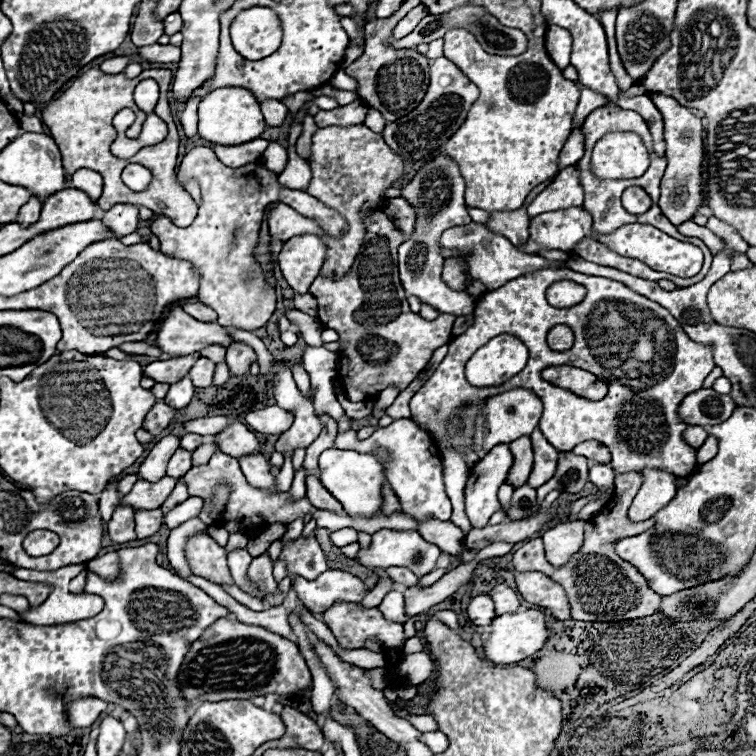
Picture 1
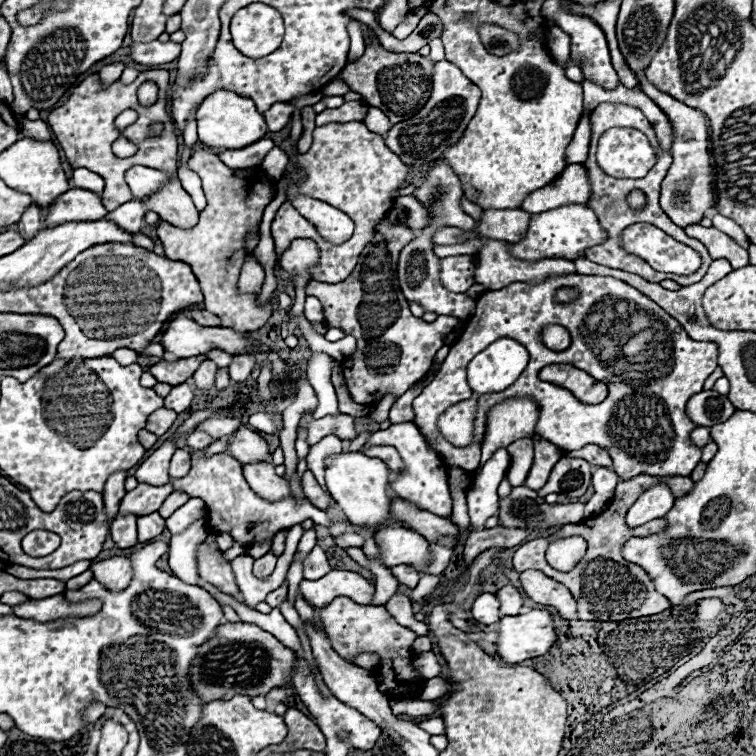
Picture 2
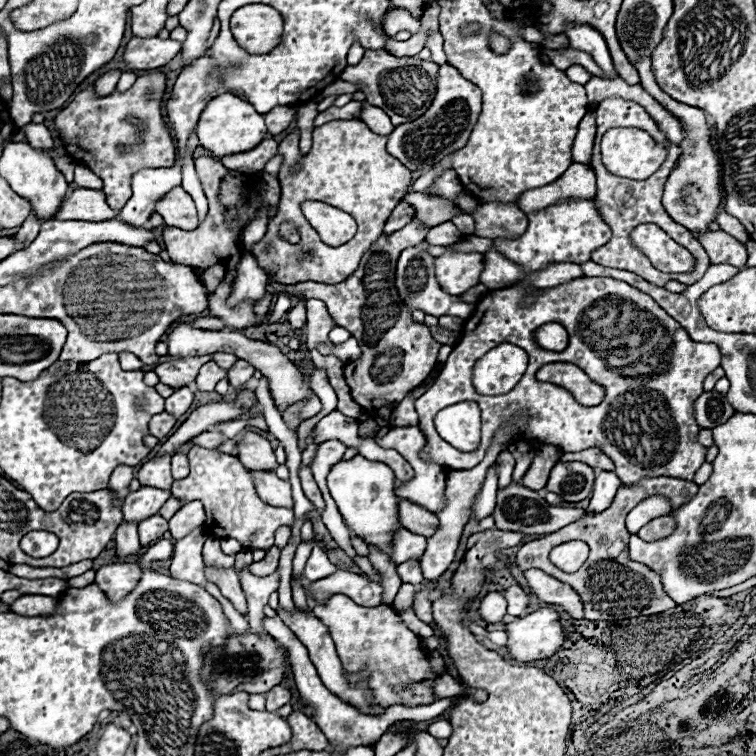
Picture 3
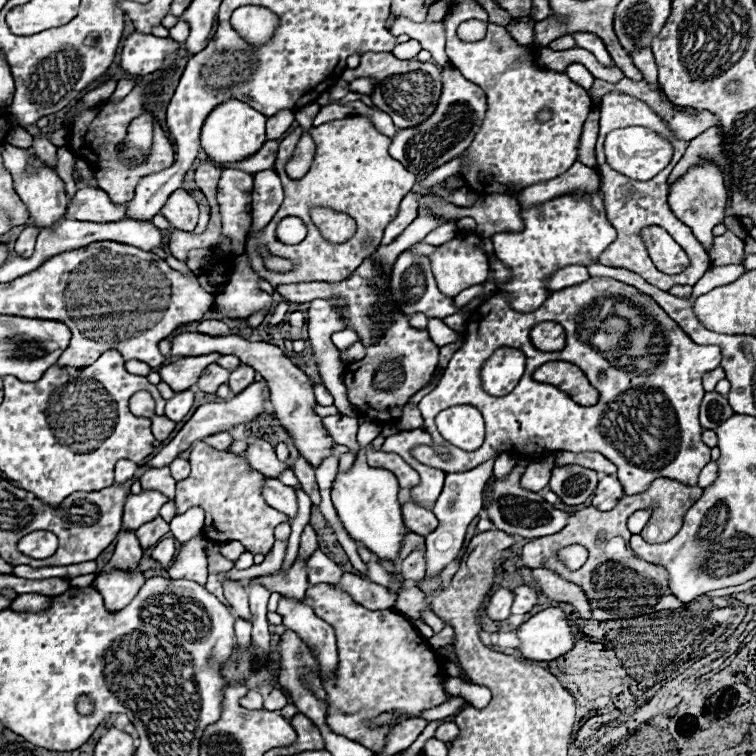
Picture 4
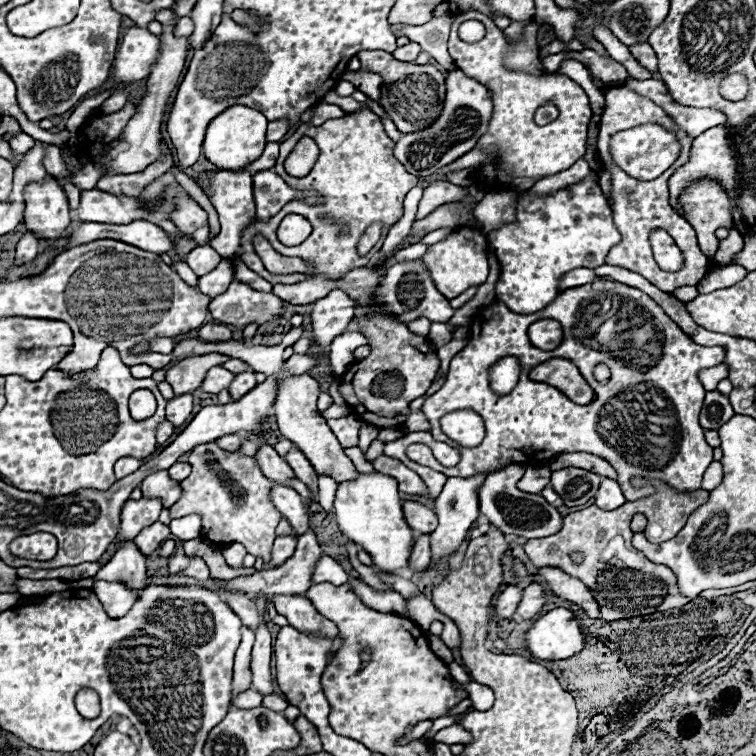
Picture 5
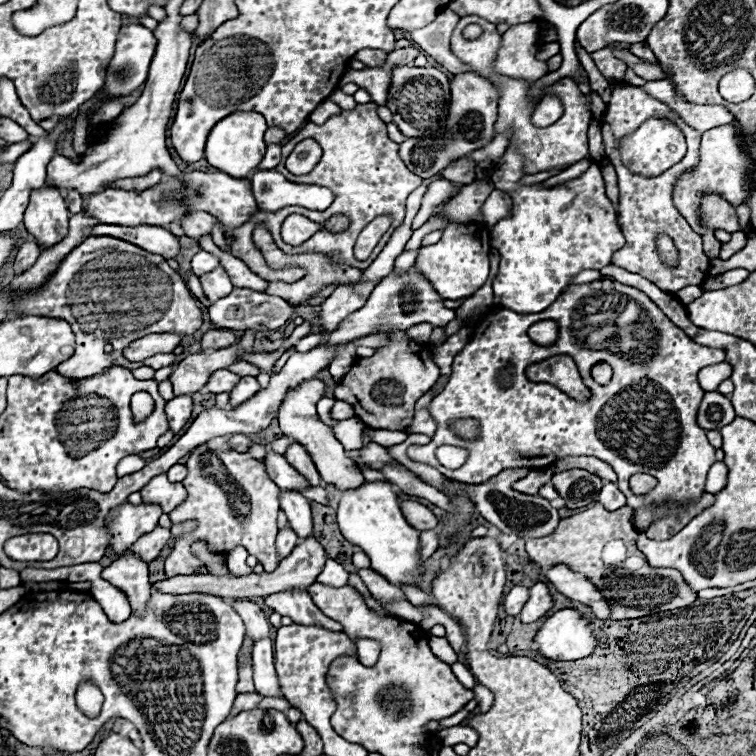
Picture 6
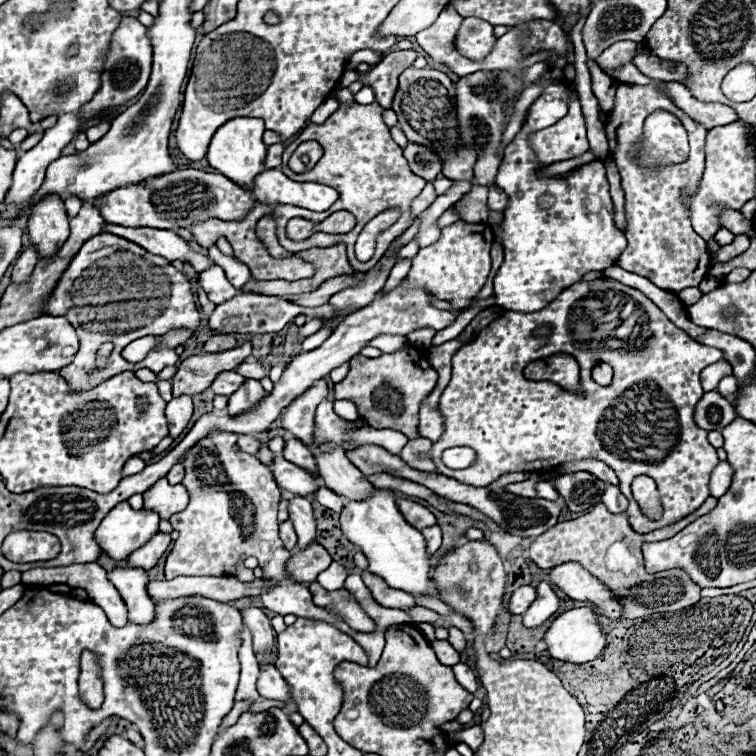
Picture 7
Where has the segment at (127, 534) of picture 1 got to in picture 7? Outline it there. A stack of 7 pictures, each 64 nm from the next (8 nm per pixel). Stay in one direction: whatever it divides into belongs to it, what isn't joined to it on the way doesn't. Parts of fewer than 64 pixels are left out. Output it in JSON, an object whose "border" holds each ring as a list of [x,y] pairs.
{"border":[[[118,564],[106,576],[122,594],[122,600],[128,606],[130,622],[148,624],[154,620],[154,600],[148,596],[148,572],[144,568]]]}

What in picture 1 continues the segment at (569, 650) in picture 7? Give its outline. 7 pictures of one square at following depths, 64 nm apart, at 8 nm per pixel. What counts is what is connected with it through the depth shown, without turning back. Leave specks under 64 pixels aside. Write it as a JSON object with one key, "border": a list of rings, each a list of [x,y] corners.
{"border":[[[524,610],[524,612],[512,612],[502,614],[492,620],[492,632],[490,638],[484,642],[484,658],[494,664],[512,664],[518,660],[524,660],[538,652],[544,642],[548,640],[548,630],[544,624],[544,612],[540,610]]]}

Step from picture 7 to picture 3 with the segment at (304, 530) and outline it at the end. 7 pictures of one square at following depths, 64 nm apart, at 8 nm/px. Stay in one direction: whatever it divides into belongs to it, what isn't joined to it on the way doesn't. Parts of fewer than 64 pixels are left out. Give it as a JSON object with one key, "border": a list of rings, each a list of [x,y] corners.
{"border":[[[250,470],[254,488],[258,496],[272,506],[286,506],[292,508],[292,494],[290,482],[280,480],[274,470]]]}

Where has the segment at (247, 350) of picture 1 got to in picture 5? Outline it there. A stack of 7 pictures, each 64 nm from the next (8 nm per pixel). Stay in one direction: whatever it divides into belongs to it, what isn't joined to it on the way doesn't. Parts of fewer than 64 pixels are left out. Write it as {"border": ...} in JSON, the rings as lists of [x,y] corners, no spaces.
{"border":[[[248,370],[248,372],[240,372],[240,374],[236,374],[228,390],[230,390],[230,394],[232,394],[232,400],[238,400],[238,398],[242,398],[246,392],[250,392],[254,386],[256,386],[254,372]]]}

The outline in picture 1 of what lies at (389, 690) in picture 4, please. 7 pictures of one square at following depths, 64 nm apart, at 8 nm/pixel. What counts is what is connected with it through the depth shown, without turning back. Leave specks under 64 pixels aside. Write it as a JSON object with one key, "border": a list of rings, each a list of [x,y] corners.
{"border":[[[340,602],[340,604],[334,604],[332,608],[328,608],[322,616],[324,616],[326,624],[330,626],[332,634],[336,636],[336,640],[338,640],[338,644],[342,648],[348,648],[348,650],[350,648],[362,648],[362,644],[364,644],[366,638],[378,638],[382,642],[382,646],[384,646],[382,654],[388,658],[388,664],[396,664],[398,658],[402,656],[402,652],[398,652],[398,646],[404,640],[404,628],[402,628],[400,622],[388,622],[388,620],[384,620],[384,616],[378,612],[378,608],[364,610],[358,604]]]}

